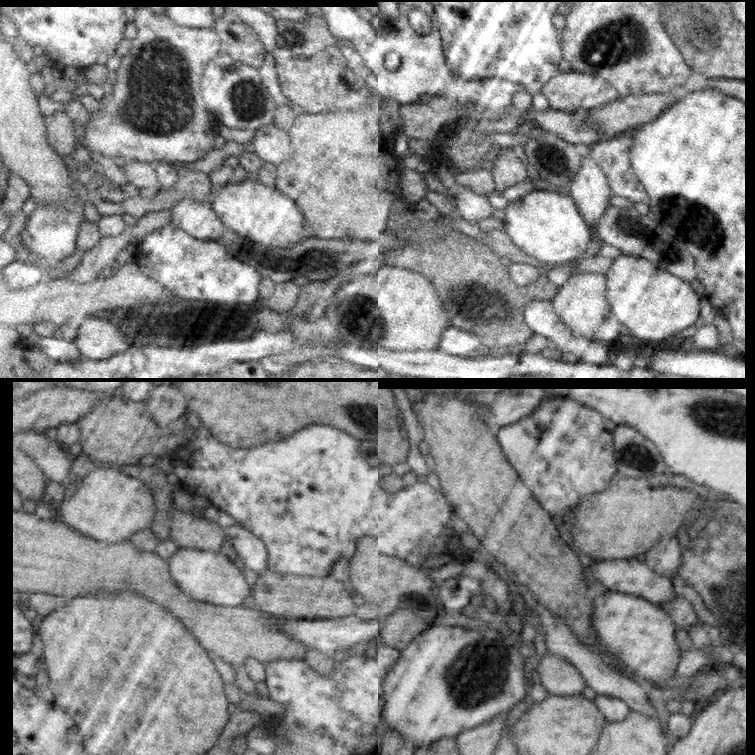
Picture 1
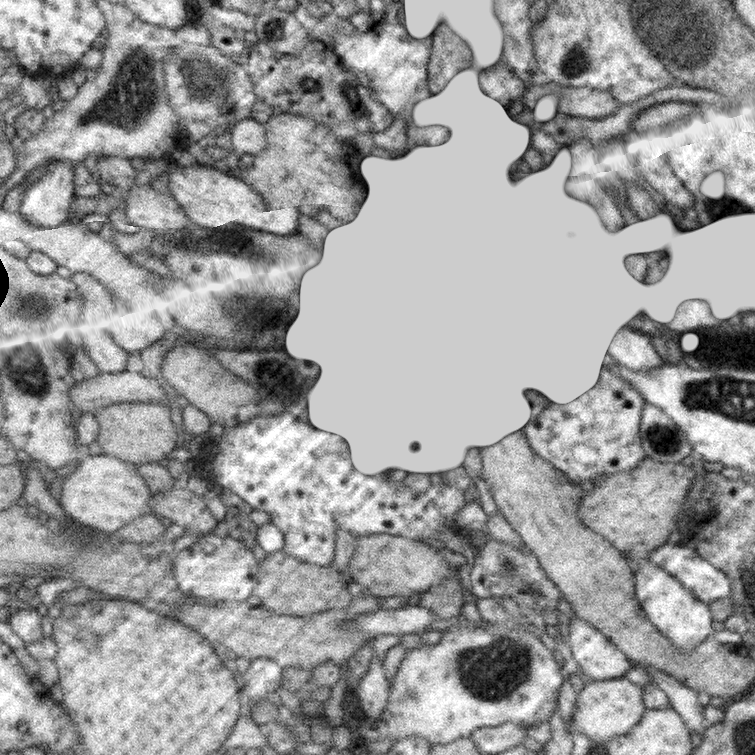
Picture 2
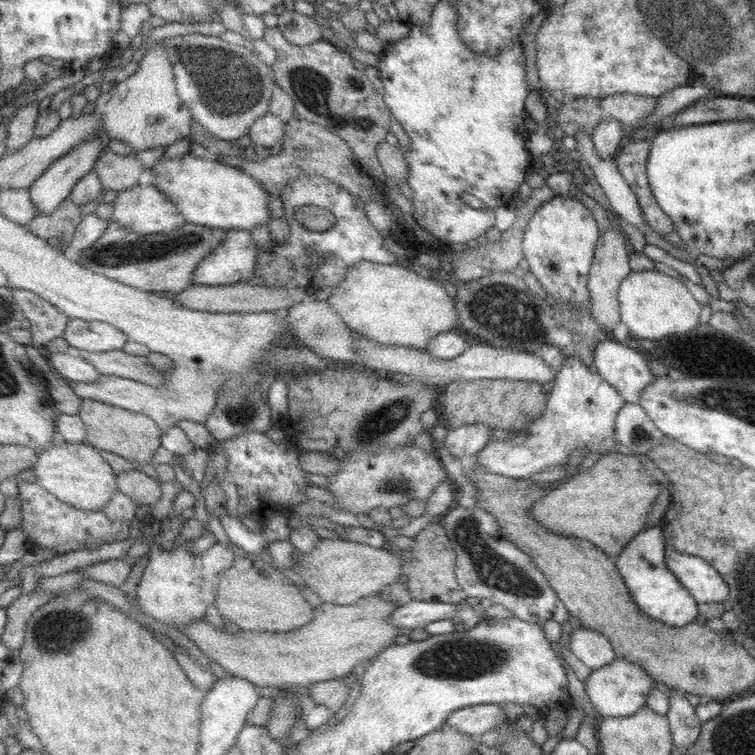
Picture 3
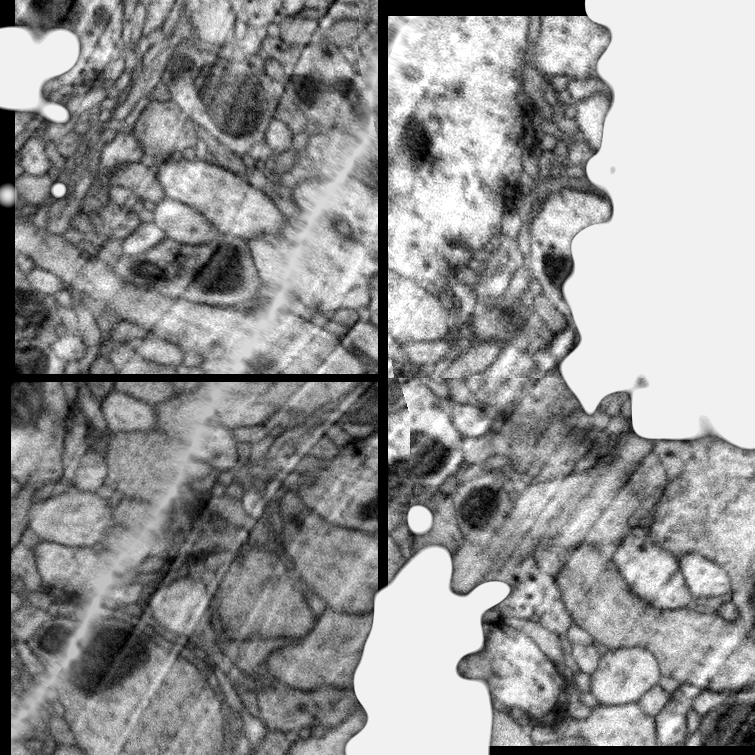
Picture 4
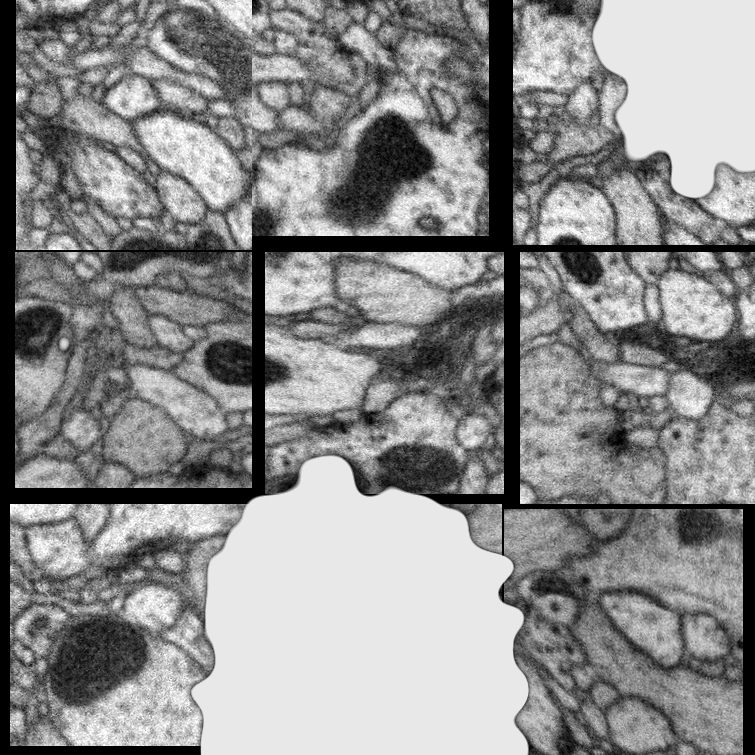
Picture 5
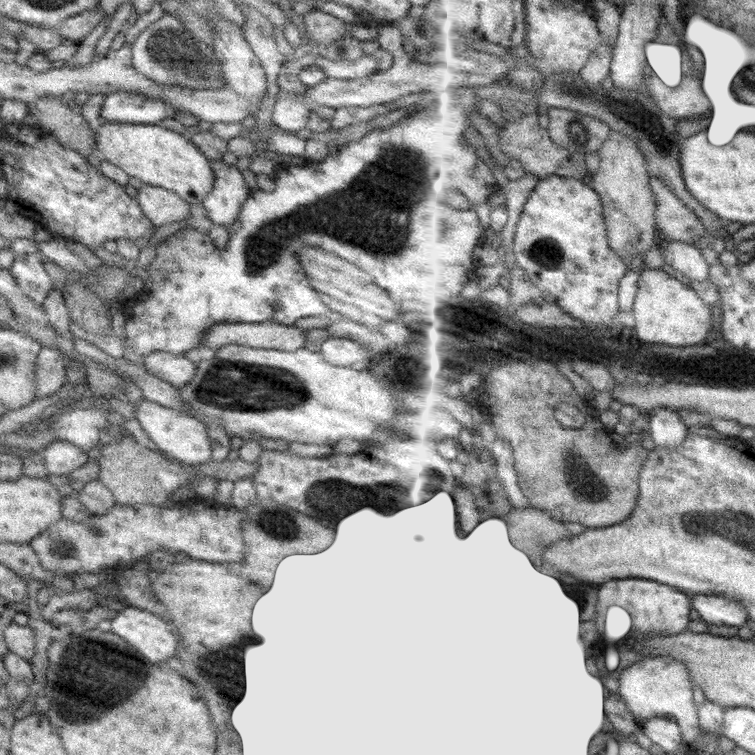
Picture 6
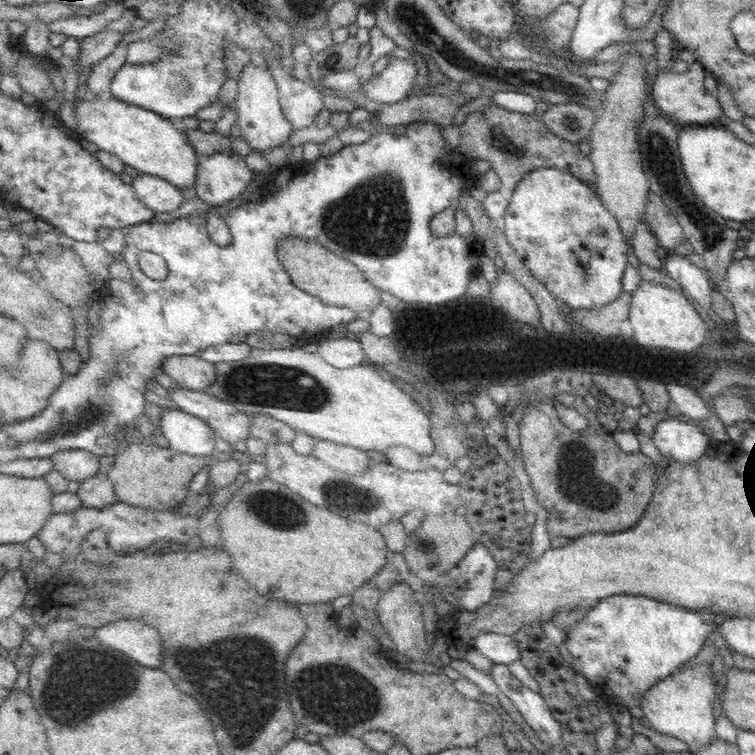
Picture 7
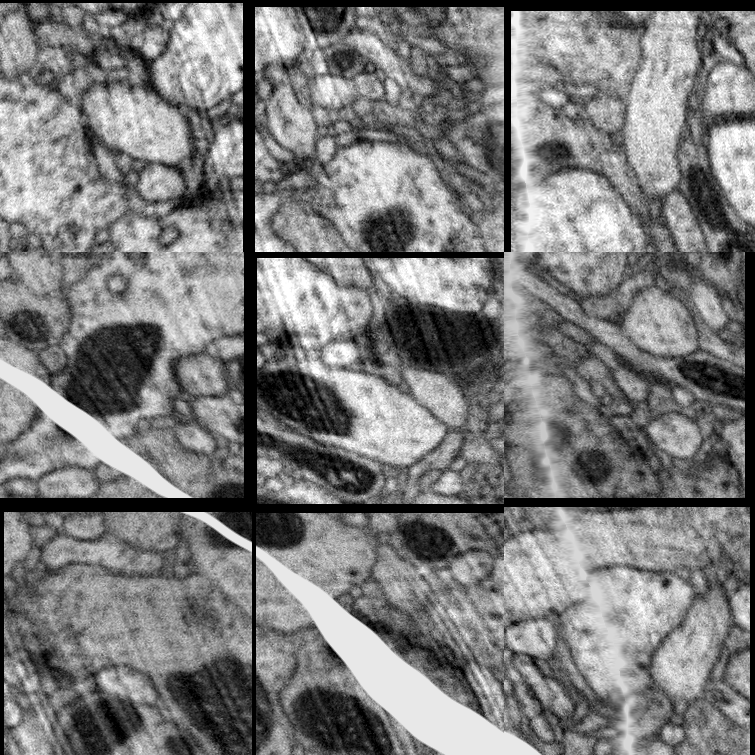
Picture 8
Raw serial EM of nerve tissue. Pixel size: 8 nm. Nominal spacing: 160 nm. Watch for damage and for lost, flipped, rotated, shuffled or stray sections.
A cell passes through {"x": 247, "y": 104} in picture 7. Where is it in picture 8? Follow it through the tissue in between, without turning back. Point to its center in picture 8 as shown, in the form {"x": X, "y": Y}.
{"x": 289, "y": 119}

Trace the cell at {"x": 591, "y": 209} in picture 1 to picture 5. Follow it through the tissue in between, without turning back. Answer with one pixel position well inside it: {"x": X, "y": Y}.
{"x": 613, "y": 101}

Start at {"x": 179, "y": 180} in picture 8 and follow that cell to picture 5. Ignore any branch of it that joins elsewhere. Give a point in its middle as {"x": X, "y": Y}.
{"x": 181, "y": 200}

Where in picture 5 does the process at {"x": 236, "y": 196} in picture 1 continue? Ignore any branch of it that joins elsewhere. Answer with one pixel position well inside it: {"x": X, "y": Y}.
{"x": 193, "y": 151}

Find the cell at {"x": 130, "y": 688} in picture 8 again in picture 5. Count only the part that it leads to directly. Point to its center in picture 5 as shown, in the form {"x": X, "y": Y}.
{"x": 154, "y": 606}

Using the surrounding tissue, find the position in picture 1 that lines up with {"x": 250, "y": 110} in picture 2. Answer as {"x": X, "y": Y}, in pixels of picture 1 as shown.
{"x": 272, "y": 112}

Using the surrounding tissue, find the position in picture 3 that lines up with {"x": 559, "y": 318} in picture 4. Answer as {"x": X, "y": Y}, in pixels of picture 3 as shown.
{"x": 546, "y": 309}

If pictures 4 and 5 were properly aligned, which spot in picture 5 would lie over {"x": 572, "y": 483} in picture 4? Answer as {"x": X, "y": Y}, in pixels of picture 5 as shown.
{"x": 583, "y": 490}

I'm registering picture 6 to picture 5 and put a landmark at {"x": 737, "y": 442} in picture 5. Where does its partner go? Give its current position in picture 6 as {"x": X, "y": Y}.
{"x": 711, "y": 455}

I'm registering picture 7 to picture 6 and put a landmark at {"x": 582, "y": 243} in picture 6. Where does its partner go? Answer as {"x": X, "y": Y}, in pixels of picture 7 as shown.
{"x": 574, "y": 237}

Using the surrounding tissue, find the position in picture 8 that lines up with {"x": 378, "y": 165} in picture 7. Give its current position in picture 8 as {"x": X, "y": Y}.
{"x": 392, "y": 163}

